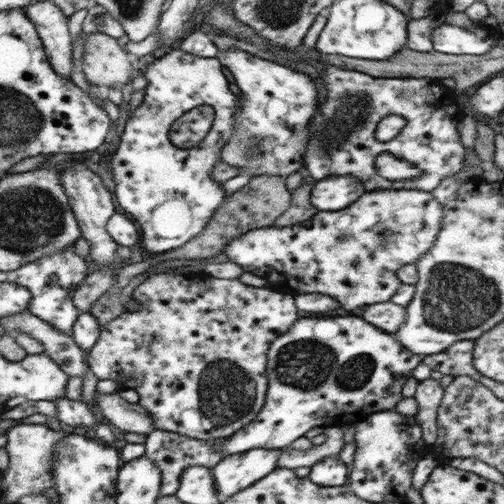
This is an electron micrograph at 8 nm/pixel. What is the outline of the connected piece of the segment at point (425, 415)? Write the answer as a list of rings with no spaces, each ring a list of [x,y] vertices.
[[[431,377],[418,383],[414,398],[418,404],[418,414],[415,415],[421,427],[425,444],[434,444],[438,437],[436,427],[437,410],[442,402],[444,389],[440,385],[440,380]]]

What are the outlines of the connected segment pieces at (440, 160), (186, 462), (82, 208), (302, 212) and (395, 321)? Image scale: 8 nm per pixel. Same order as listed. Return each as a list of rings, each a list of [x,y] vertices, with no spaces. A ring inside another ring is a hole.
[[[332,64],[325,65],[323,79],[326,83],[327,97],[318,102],[318,112],[310,120],[308,129],[310,136],[306,144],[306,168],[310,170],[314,180],[322,180],[326,176],[344,176],[344,174],[354,174],[358,178],[366,192],[374,190],[400,191],[400,190],[418,190],[423,192],[432,192],[451,175],[456,175],[463,168],[465,160],[465,149],[460,143],[460,134],[458,132],[458,123],[462,119],[462,113],[459,111],[458,103],[454,90],[445,87],[440,79],[436,78],[376,78],[368,76],[358,70],[342,70]],[[396,114],[404,117],[405,124],[398,137],[389,142],[379,142],[376,136],[376,127],[382,118]],[[388,152],[399,160],[404,160],[416,166],[421,171],[419,178],[410,178],[409,180],[388,180],[382,178],[376,172],[376,158]]]
[[[154,430],[145,442],[145,454],[161,472],[160,494],[164,497],[176,494],[180,486],[180,475],[188,466],[204,466],[211,469],[224,458],[218,450],[217,441],[193,439],[178,433]]]
[[[70,164],[66,170],[61,170],[60,183],[69,198],[69,208],[78,222],[81,236],[90,244],[90,260],[103,264],[103,267],[119,263],[122,265],[122,261],[116,256],[118,244],[106,230],[110,218],[117,214],[114,194],[110,190],[106,190],[100,176],[93,174],[92,170],[89,170],[84,164]]]
[[[304,182],[291,196],[291,206],[274,222],[274,227],[284,228],[310,221],[318,210],[312,206],[310,197],[314,184]]]
[[[391,300],[370,304],[362,308],[362,320],[392,335],[406,321],[406,308]]]

